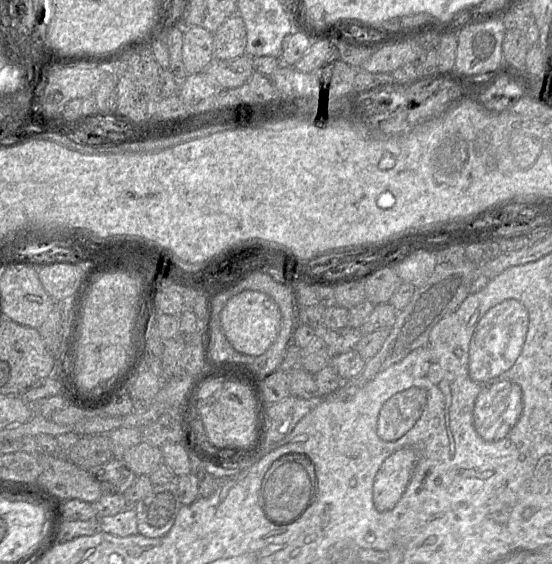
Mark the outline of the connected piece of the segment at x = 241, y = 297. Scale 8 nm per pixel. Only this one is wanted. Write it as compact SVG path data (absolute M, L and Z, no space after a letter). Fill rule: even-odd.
M245 290L227 301L220 313L220 322L225 337L238 353L257 357L264 354L276 340L281 326L281 313L270 296Z

